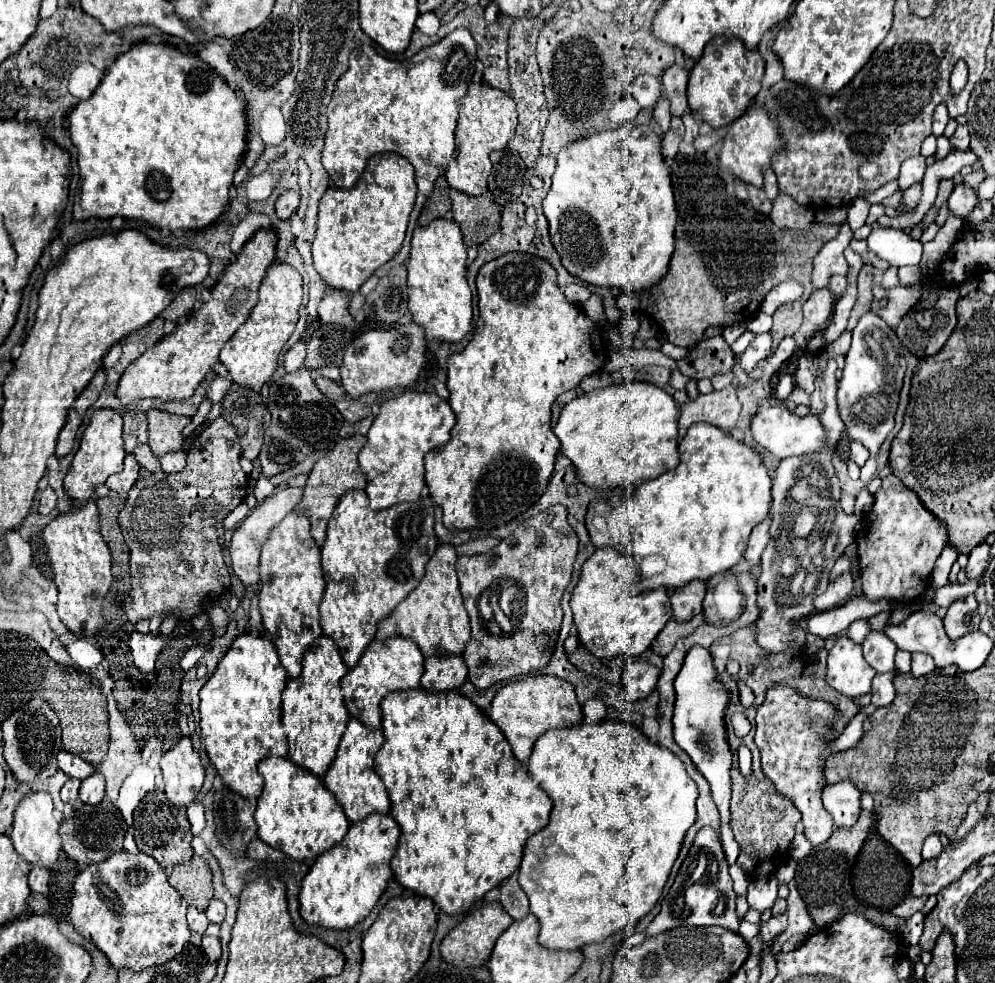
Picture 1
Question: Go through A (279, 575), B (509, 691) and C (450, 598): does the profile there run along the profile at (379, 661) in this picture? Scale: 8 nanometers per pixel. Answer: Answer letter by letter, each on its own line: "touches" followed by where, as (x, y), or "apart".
A: apart
B: apart
C: touches (404, 637)

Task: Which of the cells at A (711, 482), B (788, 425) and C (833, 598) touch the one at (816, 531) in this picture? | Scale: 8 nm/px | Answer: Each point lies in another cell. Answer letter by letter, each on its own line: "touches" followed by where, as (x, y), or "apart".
A: touches (771, 495)
B: touches (805, 453)
C: touches (820, 595)

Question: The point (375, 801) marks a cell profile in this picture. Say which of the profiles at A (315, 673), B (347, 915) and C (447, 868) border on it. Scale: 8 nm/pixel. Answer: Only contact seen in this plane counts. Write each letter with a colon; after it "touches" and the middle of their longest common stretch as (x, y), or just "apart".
A: touches (337, 747)
B: touches (370, 813)
C: touches (378, 774)

